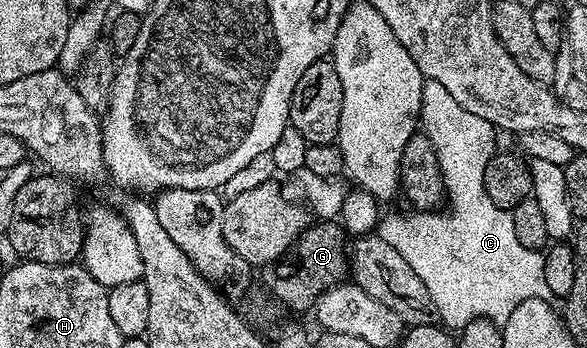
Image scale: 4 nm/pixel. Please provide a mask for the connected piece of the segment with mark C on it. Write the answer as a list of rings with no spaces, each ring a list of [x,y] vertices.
[[[424,80],[419,115],[422,132],[433,143],[437,163],[441,163],[451,217],[442,217],[439,211],[406,211],[400,217],[386,214],[379,222],[377,236],[413,267],[429,295],[433,295],[440,315],[447,313],[447,257],[455,257],[456,330],[462,331],[479,317],[505,322],[513,315],[513,307],[525,303],[525,299],[551,301],[545,284],[543,253],[523,246],[517,239],[517,227],[513,227],[512,210],[497,207],[489,199],[489,191],[485,191],[485,167],[489,167],[489,159],[497,151],[495,126],[481,119],[481,115],[465,111],[436,81]]]

